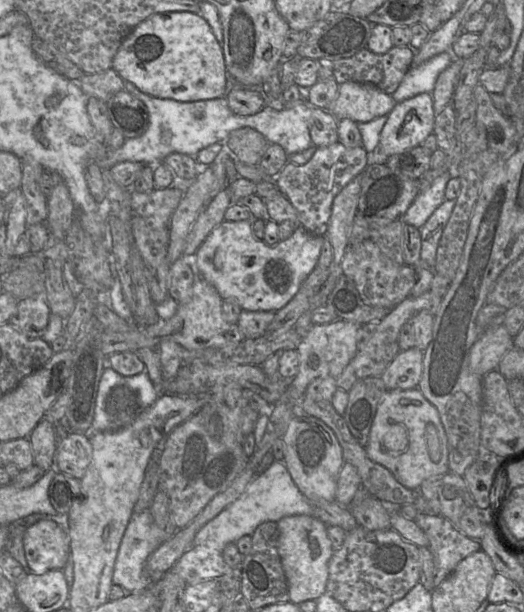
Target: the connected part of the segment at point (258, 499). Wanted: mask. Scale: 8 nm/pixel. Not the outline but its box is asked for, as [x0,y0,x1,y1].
[192,461,313,553]

